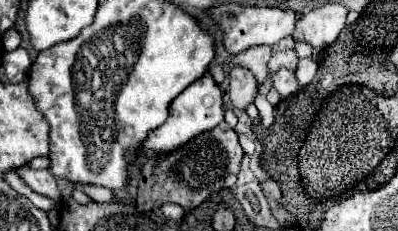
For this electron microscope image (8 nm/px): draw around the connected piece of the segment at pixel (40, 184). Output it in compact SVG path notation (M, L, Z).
M23 165L21 169L17 169L17 173L33 191L37 191L41 195L47 195L55 201L61 201L61 191L57 189L57 183L55 183L53 175L47 169L37 171L37 169L31 169L31 167Z

